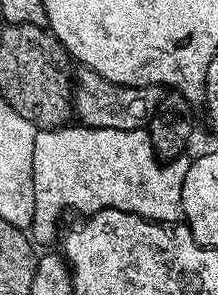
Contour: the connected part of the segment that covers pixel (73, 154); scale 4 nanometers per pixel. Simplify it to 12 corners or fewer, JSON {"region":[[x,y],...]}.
{"region":[[146,129],[36,130],[35,244],[58,218],[183,218],[192,159]]}

